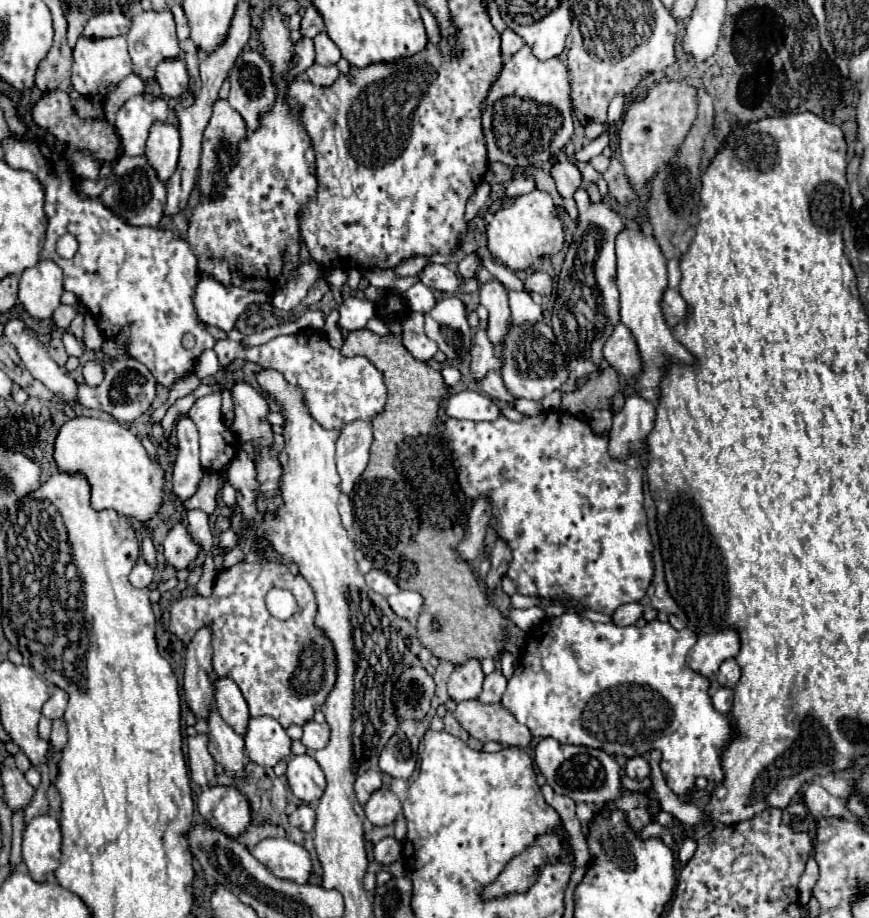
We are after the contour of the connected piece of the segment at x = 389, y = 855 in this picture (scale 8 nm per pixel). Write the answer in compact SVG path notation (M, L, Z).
M386 837L374 845L374 859L380 865L392 865L394 861L402 859L402 845L394 837Z

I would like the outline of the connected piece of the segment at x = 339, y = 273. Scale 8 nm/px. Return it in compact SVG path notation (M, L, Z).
M334 269L324 279L326 279L326 283L330 283L334 287L344 287L348 283L348 273L344 269Z

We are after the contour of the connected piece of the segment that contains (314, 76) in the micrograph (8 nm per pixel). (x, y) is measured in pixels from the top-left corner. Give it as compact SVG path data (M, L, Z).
M314 63L314 65L306 71L306 79L308 79L310 83L314 83L314 85L320 85L320 87L332 85L332 83L338 79L338 75L340 75L340 73L338 73L336 65L324 67L324 65Z

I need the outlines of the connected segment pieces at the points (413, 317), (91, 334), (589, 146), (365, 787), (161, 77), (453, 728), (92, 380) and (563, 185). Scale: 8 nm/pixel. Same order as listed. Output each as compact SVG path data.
M408 313L402 321L402 343L418 361L430 361L438 345L426 337L424 333L424 315L422 313Z
M78 305L78 313L82 313L82 315L84 315L84 321L86 321L86 325L84 325L84 339L82 339L84 347L86 347L86 349L92 349L92 351L102 349L104 337L102 337L102 333L100 333L100 329L98 329L96 321L94 321L94 319L92 319L92 315L90 315L90 313L86 313L80 305Z
M615 127L614 129L607 130L602 133L598 139L584 143L584 147L582 147L580 151L576 151L576 161L578 161L578 163L588 163L592 157L600 155L600 153L602 153L602 149L608 145L610 134L616 131L616 129L617 128Z
M366 771L364 775L360 775L354 783L354 791L356 791L356 797L358 797L358 803L360 805L366 805L368 797L378 791L382 785L382 779L380 779L380 771Z
M166 59L156 67L156 83L162 93L180 99L188 91L188 73L184 59Z
M446 713L446 717L444 717L444 729L446 729L448 733L456 735L456 737L459 737L464 742L469 738L467 731L460 727L460 723L454 719L454 715L452 715L452 713Z
M96 361L86 363L86 365L84 365L84 379L86 379L86 383L88 383L88 385L92 385L92 387L100 385L100 381L104 379L102 365L100 365L100 363L96 363Z
M570 161L556 163L556 165L552 167L552 171L550 171L550 173L552 173L554 181L556 181L556 187L558 187L560 197L564 197L564 199L574 197L576 189L580 189L580 187L582 187L580 171L578 171L578 167L576 167L574 163L570 163Z

